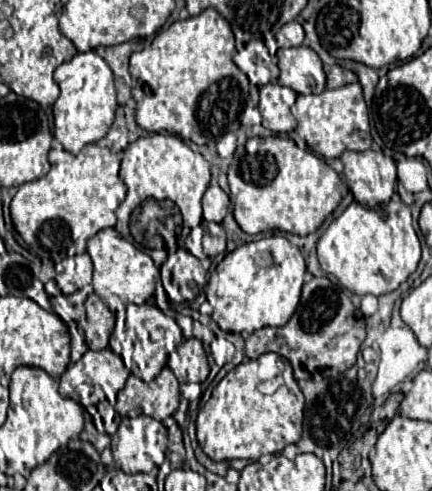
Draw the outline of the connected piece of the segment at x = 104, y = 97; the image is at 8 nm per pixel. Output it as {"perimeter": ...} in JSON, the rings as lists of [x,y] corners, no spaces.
{"perimeter":[[[88,51],[78,53],[70,61],[56,67],[54,79],[60,85],[60,97],[52,107],[54,137],[62,143],[66,151],[76,155],[84,145],[102,139],[114,121],[114,111],[118,107],[114,75],[108,63],[98,53]]]}

